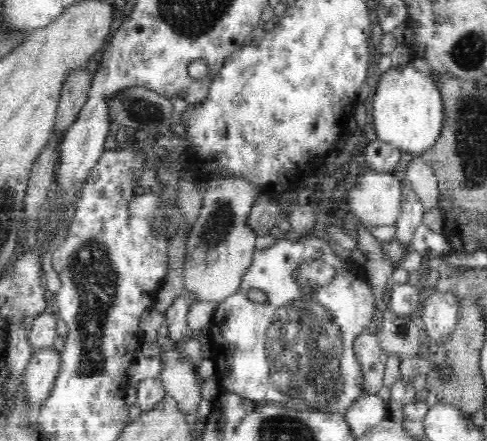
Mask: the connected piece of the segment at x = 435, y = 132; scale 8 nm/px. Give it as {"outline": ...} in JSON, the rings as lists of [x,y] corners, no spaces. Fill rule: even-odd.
{"outline":[[[411,63],[397,68],[392,66],[380,76],[376,88],[373,96],[373,125],[375,125],[377,139],[392,144],[400,151],[410,153],[413,156],[420,156],[421,152],[436,144],[443,133],[446,120],[444,98],[431,75],[425,75]]]}

